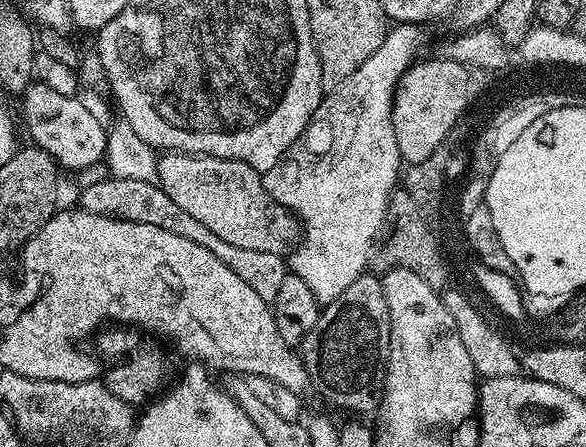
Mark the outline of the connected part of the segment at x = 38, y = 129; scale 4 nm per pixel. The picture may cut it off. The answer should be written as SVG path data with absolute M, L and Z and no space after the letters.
M31 83L21 93L22 120L30 131L30 136L37 147L44 149L59 164L61 169L71 168L78 172L81 168L90 168L93 164L101 165L106 154L107 129L81 104L78 96L56 94L52 86Z

